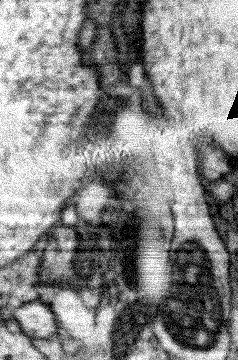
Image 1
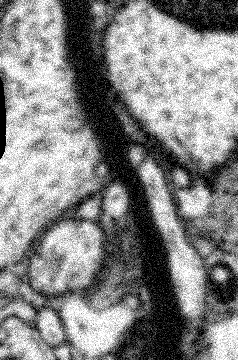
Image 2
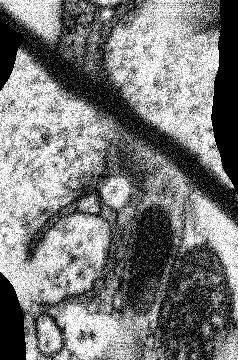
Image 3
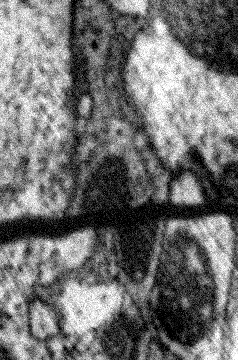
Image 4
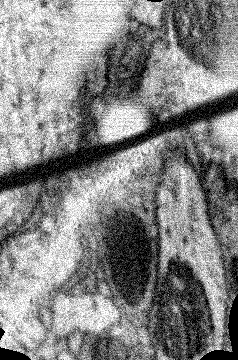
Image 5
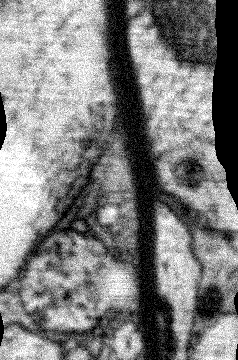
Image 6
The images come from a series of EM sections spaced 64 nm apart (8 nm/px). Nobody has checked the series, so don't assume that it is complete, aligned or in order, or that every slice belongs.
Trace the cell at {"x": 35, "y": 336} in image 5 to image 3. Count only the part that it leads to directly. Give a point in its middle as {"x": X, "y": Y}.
{"x": 50, "y": 338}

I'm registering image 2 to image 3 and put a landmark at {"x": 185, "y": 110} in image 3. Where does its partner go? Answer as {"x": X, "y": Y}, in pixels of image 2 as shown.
{"x": 180, "y": 108}

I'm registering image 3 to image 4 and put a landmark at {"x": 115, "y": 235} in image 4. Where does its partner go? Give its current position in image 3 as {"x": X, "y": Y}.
{"x": 128, "y": 264}

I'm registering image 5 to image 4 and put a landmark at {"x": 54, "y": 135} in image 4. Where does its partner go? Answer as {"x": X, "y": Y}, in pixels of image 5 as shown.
{"x": 65, "y": 134}

